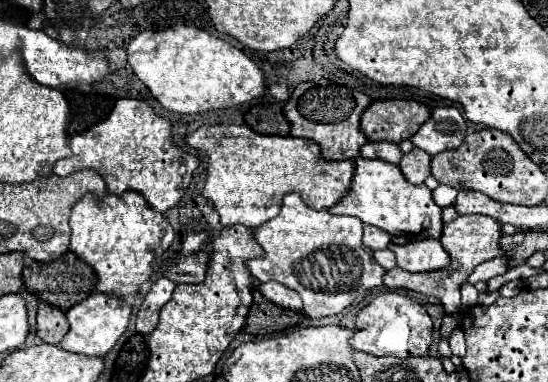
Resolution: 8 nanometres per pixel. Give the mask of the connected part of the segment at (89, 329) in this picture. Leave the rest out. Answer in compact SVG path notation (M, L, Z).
M100 292L90 294L88 298L84 298L84 302L78 302L76 306L72 306L72 310L66 312L70 330L62 338L60 348L66 350L66 352L72 352L72 354L102 358L108 350L112 350L116 340L128 328L130 314L132 314L132 308L122 298L100 294Z

